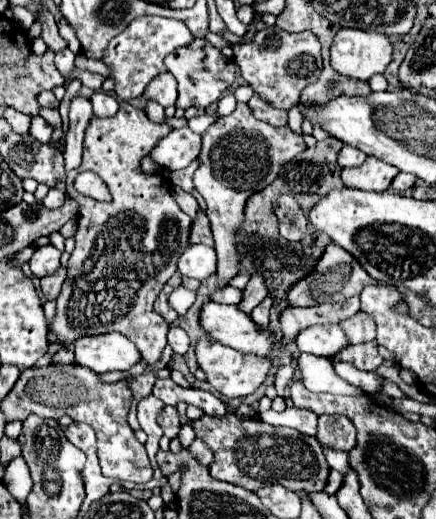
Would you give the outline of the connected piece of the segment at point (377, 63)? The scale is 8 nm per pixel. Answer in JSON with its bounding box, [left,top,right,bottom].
[331,28,393,80]

